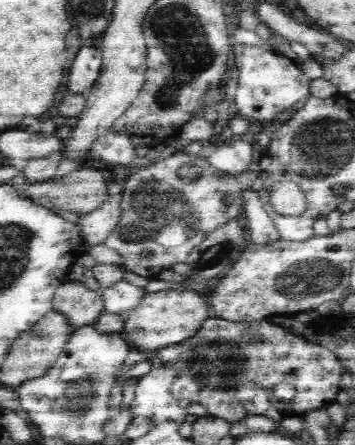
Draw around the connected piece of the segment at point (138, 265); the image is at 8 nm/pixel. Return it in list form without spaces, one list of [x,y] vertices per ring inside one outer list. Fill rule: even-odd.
[[[180,150],[155,165],[133,171],[123,182],[120,223],[104,243],[117,250],[124,258],[124,269],[141,277],[155,278],[161,271],[169,270],[174,264],[184,263],[197,243],[228,221],[235,220],[243,211],[242,189],[234,175],[219,176],[207,160],[198,156],[183,154]],[[229,196],[231,203],[226,205],[224,198]]]

